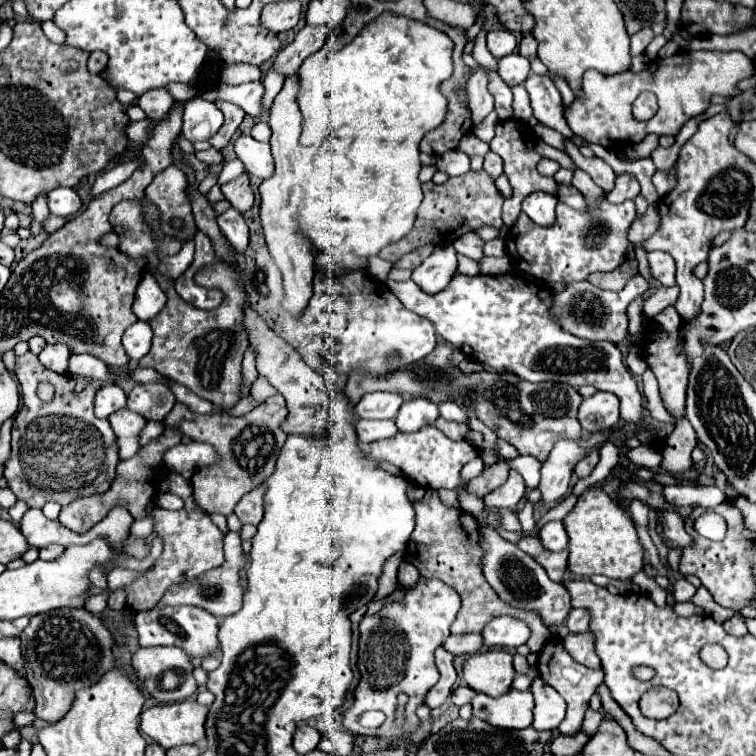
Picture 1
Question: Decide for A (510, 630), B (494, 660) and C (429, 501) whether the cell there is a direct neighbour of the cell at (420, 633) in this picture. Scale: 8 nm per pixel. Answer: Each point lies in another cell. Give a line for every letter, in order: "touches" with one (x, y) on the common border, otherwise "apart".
A: apart
B: apart
C: touches (454, 589)

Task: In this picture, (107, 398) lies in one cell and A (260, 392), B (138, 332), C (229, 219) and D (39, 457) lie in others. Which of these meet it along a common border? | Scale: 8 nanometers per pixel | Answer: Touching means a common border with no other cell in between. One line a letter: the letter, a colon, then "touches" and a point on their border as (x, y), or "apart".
A: apart
B: apart
C: apart
D: touches (93, 405)

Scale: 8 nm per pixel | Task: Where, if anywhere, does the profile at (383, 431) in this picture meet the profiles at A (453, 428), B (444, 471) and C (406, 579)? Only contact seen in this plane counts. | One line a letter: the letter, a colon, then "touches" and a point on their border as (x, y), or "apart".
A: apart
B: touches (381, 439)
C: apart

